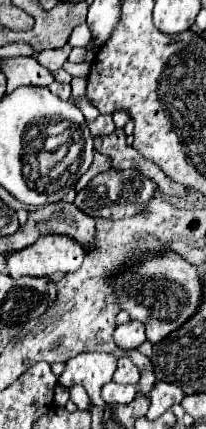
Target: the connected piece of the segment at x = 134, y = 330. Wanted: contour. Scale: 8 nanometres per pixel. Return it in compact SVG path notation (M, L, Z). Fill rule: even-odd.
M127 322L127 324L119 324L115 328L115 344L121 350L135 350L145 342L145 334L143 334L143 324L141 322Z

